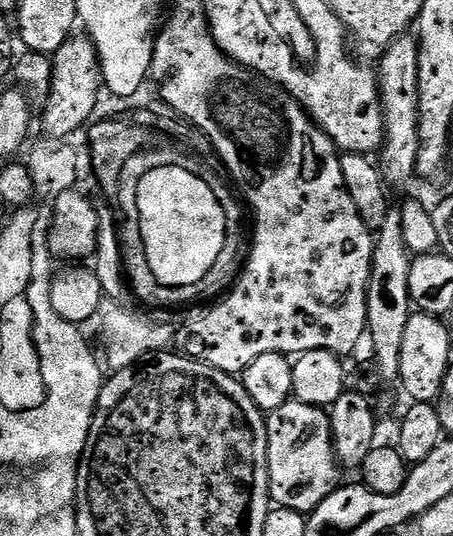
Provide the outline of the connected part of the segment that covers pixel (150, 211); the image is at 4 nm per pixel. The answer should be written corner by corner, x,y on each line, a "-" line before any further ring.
157,165
149,173
145,173
145,177
141,177
141,181
137,185
137,213
139,214
138,227
141,237
145,241
146,268
153,273
153,277
158,283
162,283
164,287
195,287
203,280
205,273
209,273
209,269
213,269
213,261
217,261
217,256
221,254
221,249
227,240
227,218
217,197
213,197
213,189
209,189
209,185
205,185
205,181
201,181
201,177
197,177
193,171
187,171
184,167
174,165

